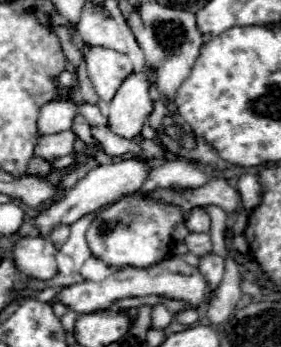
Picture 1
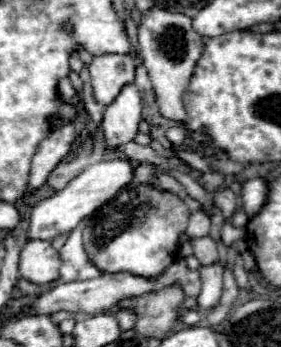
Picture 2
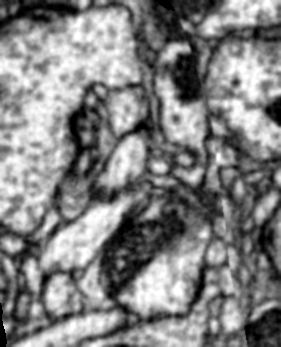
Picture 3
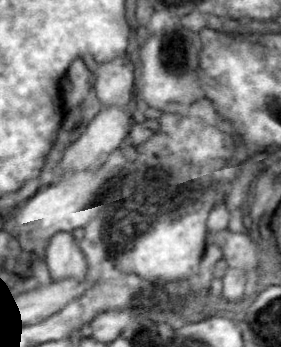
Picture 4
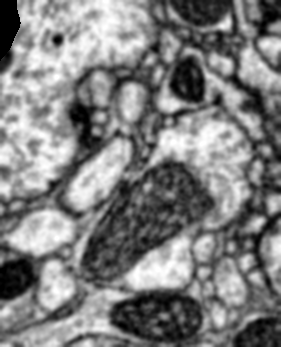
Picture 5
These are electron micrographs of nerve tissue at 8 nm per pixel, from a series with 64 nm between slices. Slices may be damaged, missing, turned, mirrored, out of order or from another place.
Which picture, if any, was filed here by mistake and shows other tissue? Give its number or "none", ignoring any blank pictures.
none

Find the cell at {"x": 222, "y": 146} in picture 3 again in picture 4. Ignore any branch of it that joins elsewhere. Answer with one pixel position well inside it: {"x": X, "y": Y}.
{"x": 156, "y": 228}

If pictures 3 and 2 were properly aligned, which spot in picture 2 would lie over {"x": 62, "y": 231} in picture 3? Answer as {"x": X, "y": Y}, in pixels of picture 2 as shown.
{"x": 44, "y": 201}

